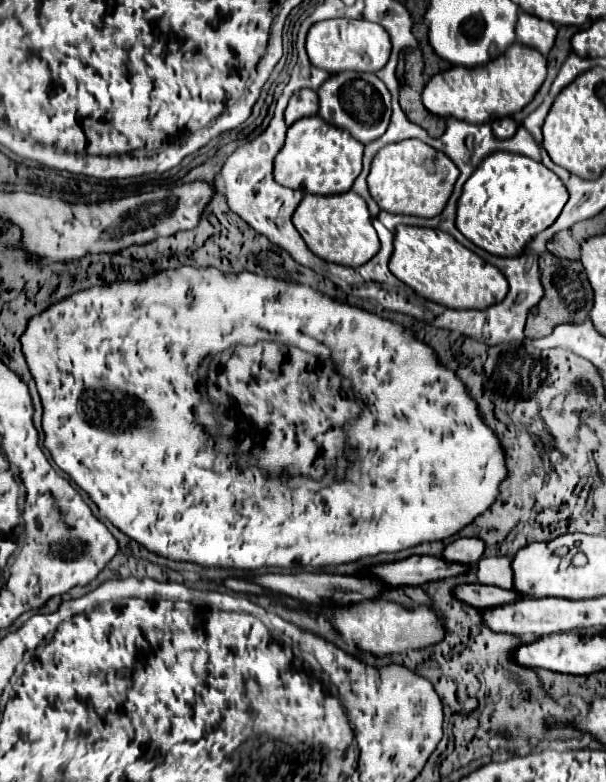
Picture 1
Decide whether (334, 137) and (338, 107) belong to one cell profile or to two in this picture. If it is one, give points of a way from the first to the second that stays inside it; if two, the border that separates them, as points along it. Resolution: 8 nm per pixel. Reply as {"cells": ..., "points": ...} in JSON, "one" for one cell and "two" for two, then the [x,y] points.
{"cells":"two","points":[[318,115],[325,122],[331,123],[333,126],[345,128],[345,130],[351,133],[351,136],[354,136],[364,145]]}

